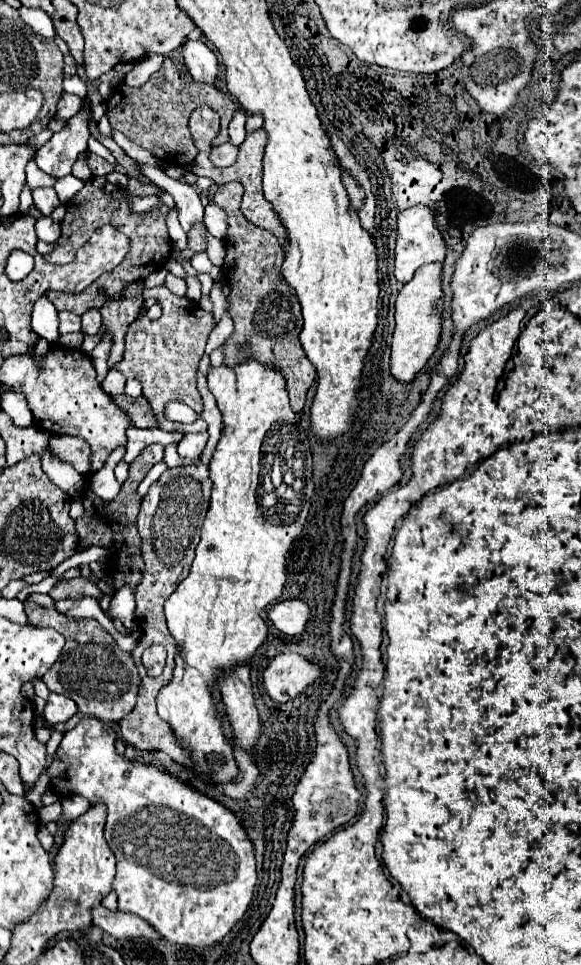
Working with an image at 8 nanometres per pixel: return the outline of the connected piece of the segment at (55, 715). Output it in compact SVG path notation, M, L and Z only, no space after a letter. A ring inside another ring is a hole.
M51 693L49 699L47 699L43 717L45 717L49 723L63 723L63 721L67 721L69 717L73 717L75 713L77 713L75 701L71 701L69 697L63 697L63 695L59 695L59 693L57 693L57 695Z

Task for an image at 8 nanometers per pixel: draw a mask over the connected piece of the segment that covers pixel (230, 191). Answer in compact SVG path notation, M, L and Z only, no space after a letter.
M239 181L219 185L213 195L213 203L217 203L227 213L227 257L223 263L223 277L227 277L227 283L231 287L229 315L237 325L233 335L227 339L225 347L231 345L231 357L241 359L241 355L237 355L237 345L241 341L249 341L249 349L253 349L253 355L257 355L261 363L273 361L271 367L279 369L287 381L291 409L295 413L301 413L307 399L307 391L317 377L315 367L307 359L299 341L299 333L303 327L301 305L295 289L291 289L287 281L283 281L283 245L273 233L253 225L241 213L241 197L243 185L239 185Z

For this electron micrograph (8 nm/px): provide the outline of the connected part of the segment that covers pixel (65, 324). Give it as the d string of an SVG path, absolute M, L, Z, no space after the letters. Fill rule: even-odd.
M61 311L59 313L59 333L73 333L81 331L81 317L71 313L71 311Z

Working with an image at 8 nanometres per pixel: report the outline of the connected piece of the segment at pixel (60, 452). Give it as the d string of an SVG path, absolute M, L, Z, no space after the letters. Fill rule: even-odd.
M51 435L49 449L61 461L71 463L83 477L89 475L89 455L91 455L91 451L89 451L89 445L83 439L71 437L71 435Z

